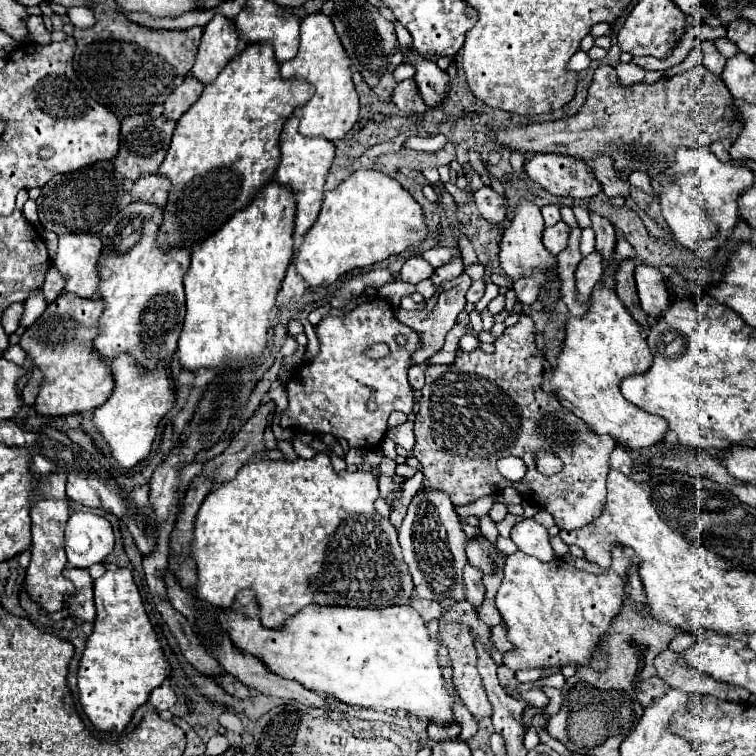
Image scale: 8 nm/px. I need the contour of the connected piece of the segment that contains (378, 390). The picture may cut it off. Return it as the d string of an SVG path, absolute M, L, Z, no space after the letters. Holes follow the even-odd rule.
M376 297L356 305L342 317L328 315L316 325L320 353L304 363L288 381L288 409L280 417L280 427L300 433L330 433L342 437L354 449L376 449L386 435L386 421L392 411L412 411L414 391L408 385L408 359L418 347L418 335L394 317L388 301ZM396 337L406 337L406 347L396 343ZM376 343L386 343L390 355L384 359L366 357L366 349ZM368 401L376 401L376 411L368 411Z

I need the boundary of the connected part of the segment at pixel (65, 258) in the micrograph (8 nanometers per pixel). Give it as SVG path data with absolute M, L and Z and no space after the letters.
M68 233L58 237L58 251L52 265L64 277L64 293L92 297L96 293L96 261L102 251L98 235Z

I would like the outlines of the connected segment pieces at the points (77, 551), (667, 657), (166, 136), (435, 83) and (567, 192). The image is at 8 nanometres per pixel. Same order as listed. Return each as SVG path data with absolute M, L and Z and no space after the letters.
M88 511L70 515L66 531L66 557L72 567L100 563L114 549L114 533L108 519Z
M664 651L662 655L658 655L654 661L654 667L656 667L656 677L664 679L672 688L690 691L690 693L726 697L728 701L746 701L750 697L750 693L746 689L718 683L712 677L698 673L698 671L690 669L688 665L680 663L674 651Z
M140 113L124 119L122 133L120 133L120 151L114 159L116 173L124 175L124 179L130 179L130 181L136 181L144 173L156 173L170 147L170 137L174 127L176 127L176 121L170 121L164 117L152 119L148 117L148 113Z
M402 47L402 57L404 57L404 63L410 63L414 65L416 69L416 85L418 85L418 91L424 99L424 103L428 107L436 107L442 103L442 99L446 97L446 91L448 91L448 85L450 85L450 77L438 69L438 65L420 55L420 51L416 49L404 49Z
M536 153L526 159L524 173L552 195L590 199L600 193L600 185L588 167L570 155Z

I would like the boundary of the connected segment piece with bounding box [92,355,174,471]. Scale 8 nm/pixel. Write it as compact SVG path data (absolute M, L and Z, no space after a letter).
M118 355L112 361L110 369L114 377L114 391L104 405L94 409L92 423L102 435L102 439L108 443L114 461L124 471L130 471L142 459L148 457L158 423L174 405L172 381L162 371L162 367L156 367L156 371L146 371L144 367L136 367L130 355Z

